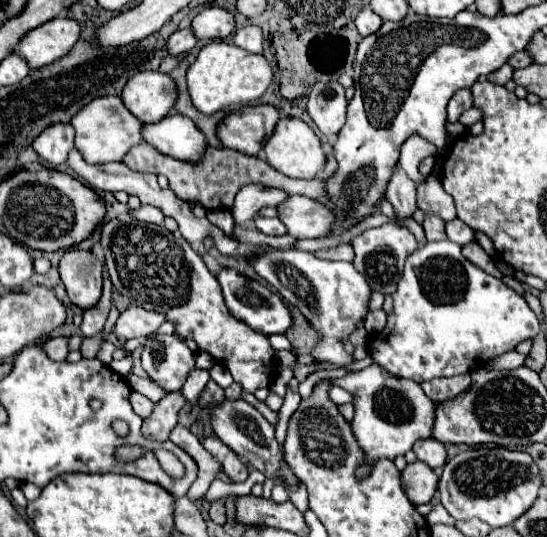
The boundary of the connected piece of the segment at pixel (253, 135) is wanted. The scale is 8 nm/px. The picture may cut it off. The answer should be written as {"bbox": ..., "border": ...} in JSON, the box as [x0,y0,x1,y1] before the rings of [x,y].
{"bbox":[217,105,279,155],"border":[[[247,105],[225,115],[217,125],[217,139],[223,147],[257,155],[265,139],[273,133],[279,111],[271,105]]]}

